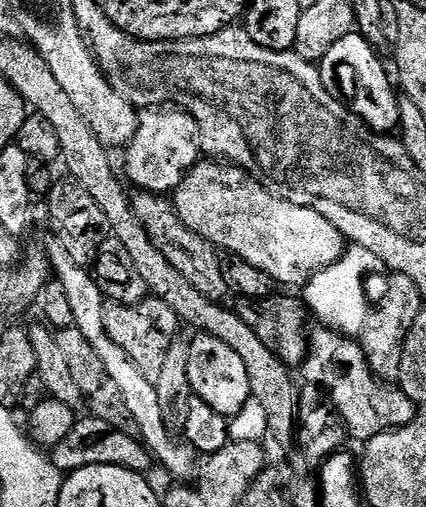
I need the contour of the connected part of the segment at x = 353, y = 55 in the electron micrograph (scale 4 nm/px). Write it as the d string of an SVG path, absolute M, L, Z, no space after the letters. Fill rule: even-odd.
M353 33L342 37L342 41L338 41L338 45L330 49L330 53L326 53L318 66L322 85L326 85L326 89L335 99L340 100L373 131L392 133L400 123L400 103L396 100L397 88L394 83L392 88L388 71L384 68L383 61L376 56L376 51L377 48L363 35Z

